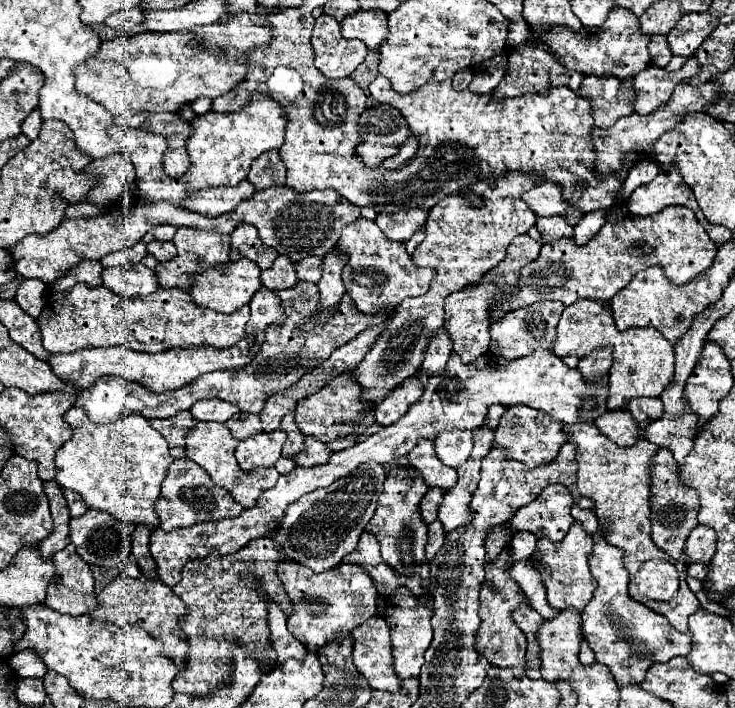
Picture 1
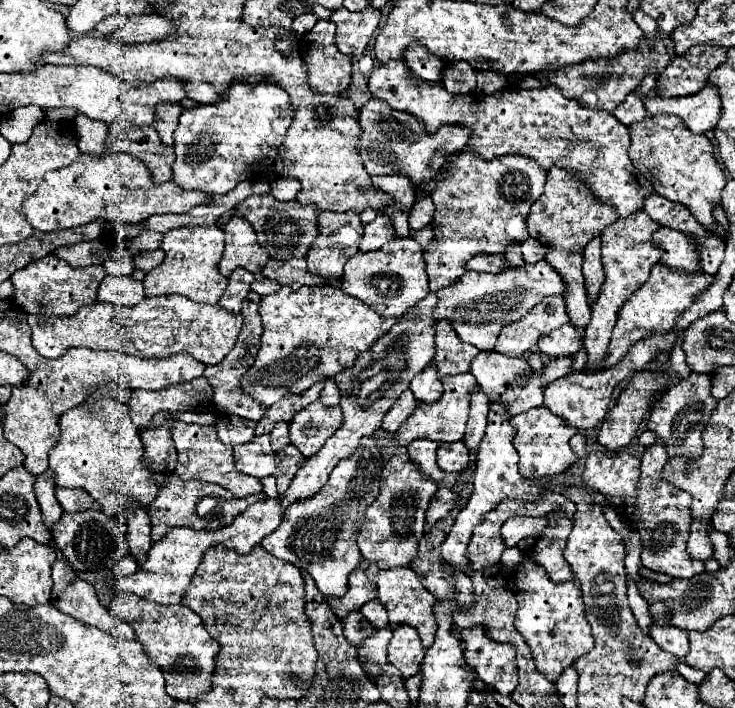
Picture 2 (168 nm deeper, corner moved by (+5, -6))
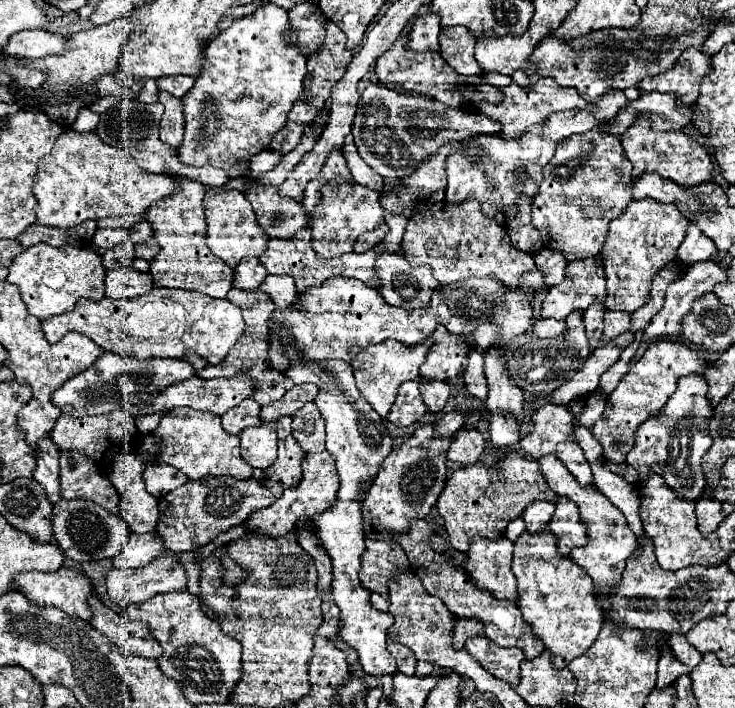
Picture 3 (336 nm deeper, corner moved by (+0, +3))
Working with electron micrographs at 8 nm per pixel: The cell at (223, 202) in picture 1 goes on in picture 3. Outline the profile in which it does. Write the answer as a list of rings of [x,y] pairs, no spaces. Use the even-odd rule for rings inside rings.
[[[67,128],[57,138],[53,152],[39,162],[37,174],[33,180],[33,194],[39,202],[37,222],[43,226],[55,226],[55,228],[71,228],[85,220],[99,220],[105,216],[137,216],[137,214],[143,214],[149,208],[149,204],[165,196],[171,196],[173,192],[177,192],[177,182],[171,176],[145,172],[135,164],[129,152],[103,144],[95,132],[79,134],[73,128]]]

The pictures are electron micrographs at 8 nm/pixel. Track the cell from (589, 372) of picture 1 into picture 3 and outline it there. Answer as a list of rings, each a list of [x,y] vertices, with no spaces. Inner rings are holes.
[[[653,198],[633,200],[625,212],[609,224],[609,234],[601,250],[607,278],[607,310],[635,312],[649,300],[651,282],[657,272],[675,260],[677,248],[685,240],[689,220],[673,204],[663,204]]]

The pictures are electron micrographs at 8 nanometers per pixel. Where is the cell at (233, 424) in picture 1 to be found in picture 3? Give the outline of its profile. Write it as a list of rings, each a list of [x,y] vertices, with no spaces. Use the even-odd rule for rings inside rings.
[[[253,398],[243,400],[241,404],[237,404],[235,408],[231,408],[229,412],[225,412],[221,416],[221,426],[227,434],[241,434],[243,428],[249,426],[257,426],[261,424],[259,420],[259,404]]]

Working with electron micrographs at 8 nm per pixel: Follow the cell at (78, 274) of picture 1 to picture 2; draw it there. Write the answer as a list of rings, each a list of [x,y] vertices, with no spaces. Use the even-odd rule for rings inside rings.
[[[46,255],[38,261],[32,261],[24,269],[18,269],[10,281],[14,283],[14,299],[18,305],[24,307],[28,313],[42,313],[44,317],[50,315],[72,315],[84,305],[92,305],[96,301],[96,291],[100,281],[106,277],[102,265],[92,267],[72,267],[58,257]]]

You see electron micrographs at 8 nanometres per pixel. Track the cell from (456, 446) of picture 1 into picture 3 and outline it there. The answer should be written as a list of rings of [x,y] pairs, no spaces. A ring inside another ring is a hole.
[[[459,430],[453,444],[449,446],[447,458],[459,464],[473,464],[479,462],[483,450],[485,450],[485,436],[479,430]]]

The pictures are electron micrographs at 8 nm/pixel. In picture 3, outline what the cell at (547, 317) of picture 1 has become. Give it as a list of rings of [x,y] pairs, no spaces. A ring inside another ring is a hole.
[[[599,256],[573,260],[567,264],[565,280],[559,286],[549,288],[543,302],[543,318],[565,320],[569,312],[585,312],[591,304],[605,304],[605,276]]]

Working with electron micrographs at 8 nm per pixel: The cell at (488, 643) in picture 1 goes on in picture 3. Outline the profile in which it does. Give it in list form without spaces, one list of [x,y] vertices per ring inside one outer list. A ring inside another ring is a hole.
[[[481,636],[467,640],[465,650],[495,678],[507,682],[509,686],[517,686],[519,666],[523,662],[523,652],[519,648],[501,648],[493,644],[493,640]]]

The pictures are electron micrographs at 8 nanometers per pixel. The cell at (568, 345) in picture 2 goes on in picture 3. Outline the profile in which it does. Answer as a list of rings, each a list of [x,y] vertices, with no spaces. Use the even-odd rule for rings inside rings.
[[[539,318],[533,324],[533,334],[539,338],[553,338],[553,336],[559,336],[561,332],[565,332],[565,322],[559,322],[553,318]]]

